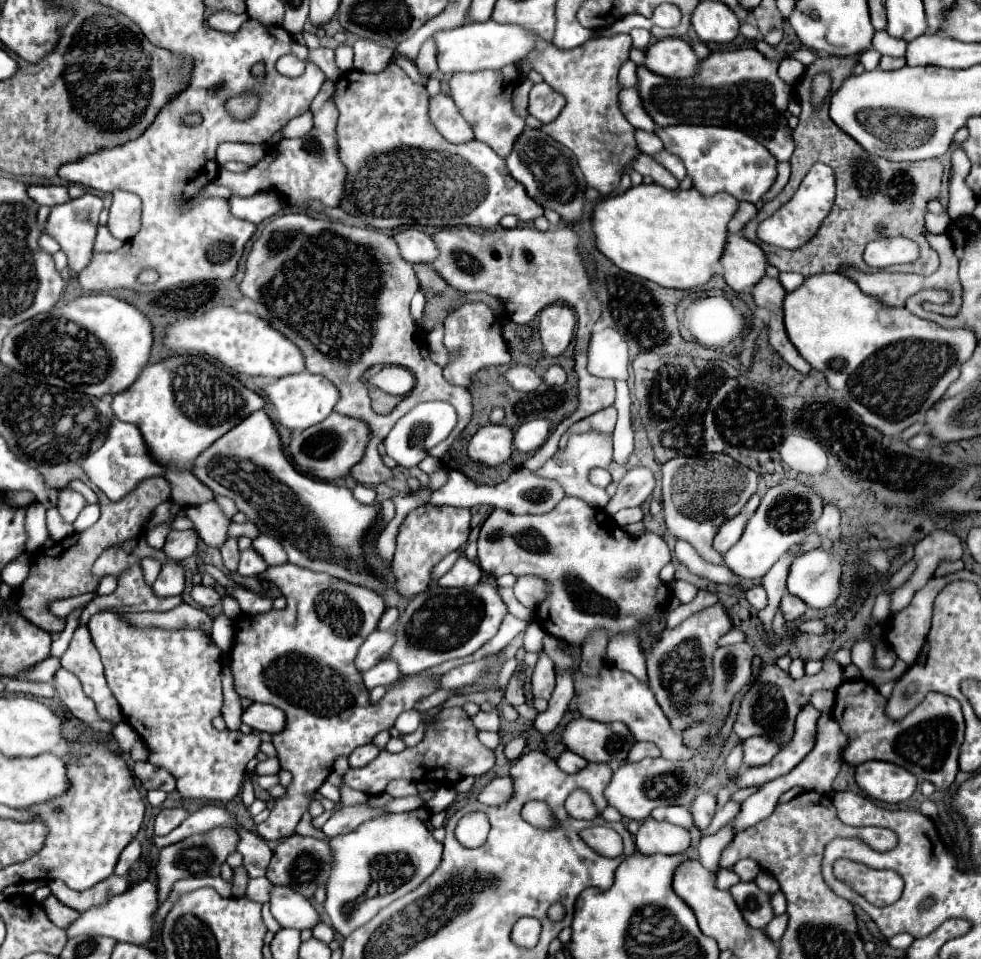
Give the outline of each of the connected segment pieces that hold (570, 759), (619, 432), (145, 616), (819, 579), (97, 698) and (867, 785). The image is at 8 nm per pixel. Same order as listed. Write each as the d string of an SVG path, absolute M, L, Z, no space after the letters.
M565 751L565 753L557 759L557 765L559 765L565 773L577 773L577 771L581 771L581 769L587 765L587 761L585 761L583 757L579 757L577 753L573 753L573 751Z
M621 409L619 423L617 423L613 435L615 435L613 437L613 447L615 447L613 461L619 465L625 465L629 461L629 455L633 453L633 427L631 427L627 409Z
M181 603L179 607L165 611L165 613L127 613L127 617L129 617L129 621L133 621L135 625L141 625L141 627L147 627L147 625L163 627L163 629L183 629L183 627L195 629L195 627L201 627L207 633L211 631L211 617L205 611L195 609L187 603Z
M845 537L839 539L839 543L831 545L831 553L827 553L825 549L813 549L807 551L803 555L799 555L789 569L789 577L787 577L787 591L795 597L799 597L803 603L807 603L809 607L815 609L823 609L829 607L831 603L835 603L837 595L839 595L839 587L841 587L841 565L845 555L849 553L849 545L845 541Z
M79 625L75 629L71 645L61 657L61 665L79 677L79 681L83 683L83 691L95 701L99 715L107 717L113 723L123 719L113 693L109 693L101 659L95 645L91 643L89 629L85 625Z
M865 761L855 767L855 781L857 785L873 799L885 799L885 803L901 803L907 801L917 787L917 777L911 775L907 769L885 761Z

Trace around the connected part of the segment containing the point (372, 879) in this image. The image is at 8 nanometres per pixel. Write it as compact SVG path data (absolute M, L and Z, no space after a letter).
M419 807L407 813L387 813L385 817L377 817L373 821L367 821L365 825L359 825L359 829L353 833L333 837L331 839L333 869L329 873L327 899L325 899L325 911L331 917L333 929L343 937L347 937L357 927L373 919L379 909L387 907L389 903L397 901L405 893L419 887L441 863L441 851L443 851L441 843L437 843L433 837L431 811L427 807Z

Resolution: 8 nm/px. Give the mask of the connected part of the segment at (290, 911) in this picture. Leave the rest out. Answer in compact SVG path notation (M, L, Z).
M271 885L269 903L273 917L281 927L311 929L319 921L317 911L305 897L301 897L299 893L291 893L291 889L285 889L281 885Z

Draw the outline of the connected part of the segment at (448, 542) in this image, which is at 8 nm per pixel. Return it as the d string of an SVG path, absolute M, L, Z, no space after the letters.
M425 505L407 515L397 535L397 549L393 557L393 573L395 573L395 589L413 597L423 593L431 581L431 569L451 551L461 549L467 543L471 531L471 511L457 507L437 507Z

